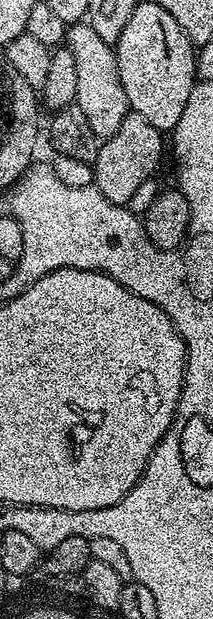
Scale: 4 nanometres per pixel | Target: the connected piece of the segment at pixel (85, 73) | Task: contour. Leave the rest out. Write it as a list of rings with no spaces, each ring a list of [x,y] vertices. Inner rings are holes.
[[[75,23],[68,28],[65,47],[73,51],[73,59],[77,59],[77,95],[74,104],[79,105],[81,111],[85,111],[93,135],[101,139],[111,137],[129,114],[125,87],[121,87],[121,71],[117,71],[117,59],[113,46],[105,43],[105,39],[101,39],[101,35],[97,35],[97,31],[93,31],[89,23]]]

